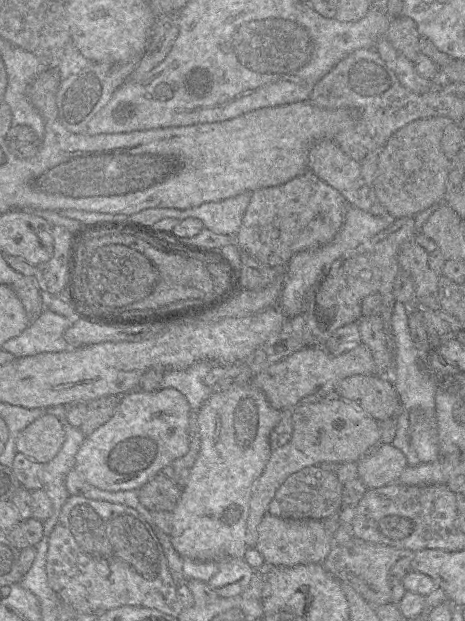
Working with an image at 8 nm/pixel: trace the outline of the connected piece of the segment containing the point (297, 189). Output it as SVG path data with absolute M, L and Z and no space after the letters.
M306 171L284 184L252 192L235 242L259 262L285 267L297 253L329 243L340 231L348 207L338 190Z

